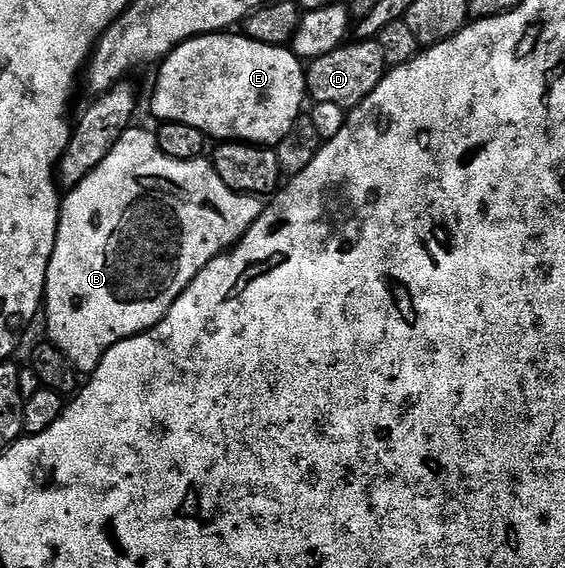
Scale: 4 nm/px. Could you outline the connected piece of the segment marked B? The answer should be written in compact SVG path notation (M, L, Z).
M140 126L128 128L123 134L123 138L119 138L119 142L115 142L111 154L107 154L107 158L103 158L103 162L99 162L99 166L79 186L68 189L61 201L59 230L55 238L55 250L51 254L51 262L47 266L47 282L45 283L45 299L43 301L43 320L45 316L45 324L49 327L48 343L54 344L76 366L78 373L94 372L99 366L103 354L107 354L107 350L111 350L111 346L132 336L137 336L141 332L148 332L159 323L171 310L171 306L179 298L179 294L183 294L183 290L187 290L187 286L191 286L194 278L217 256L232 248L234 244L239 243L245 237L247 230L261 217L262 207L262 197L244 196L231 190L227 186L227 182L223 182L223 178L219 178L219 174L208 159L176 160L167 158L167 154L163 154L163 150L159 150L159 142L152 131L144 132Z

